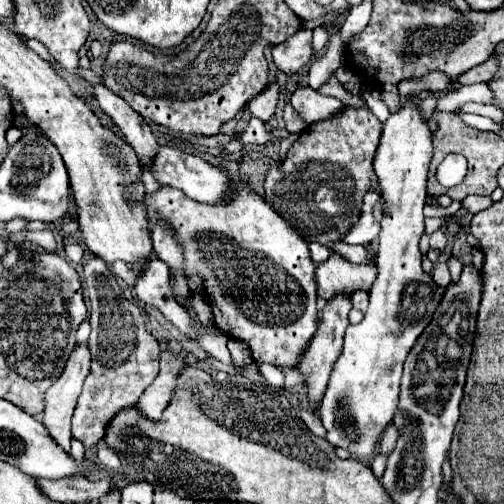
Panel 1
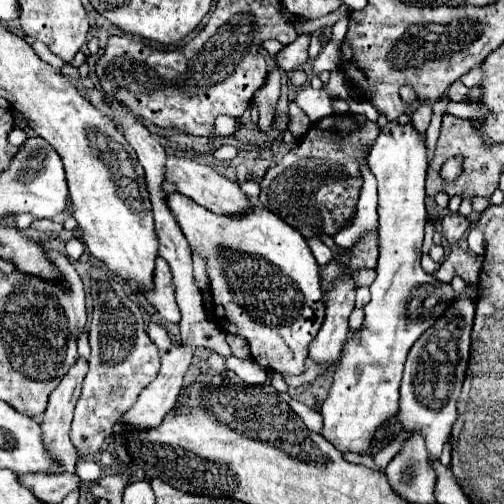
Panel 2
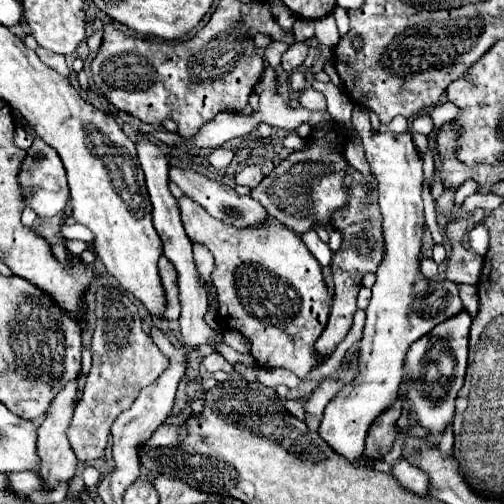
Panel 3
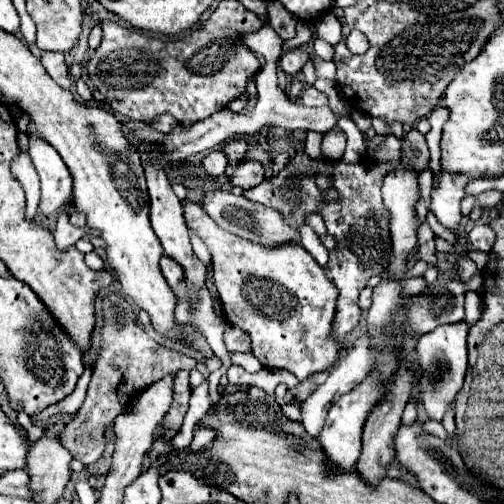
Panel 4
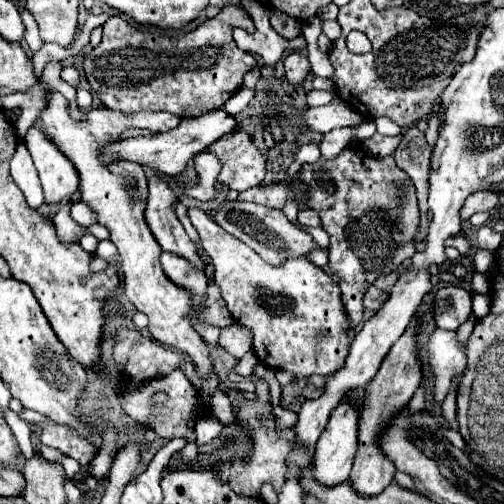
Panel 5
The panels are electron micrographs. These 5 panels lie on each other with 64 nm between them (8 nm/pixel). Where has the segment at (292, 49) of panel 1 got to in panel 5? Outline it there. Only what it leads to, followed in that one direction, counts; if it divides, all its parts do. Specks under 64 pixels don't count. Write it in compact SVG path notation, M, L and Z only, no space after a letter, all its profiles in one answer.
M290 52L284 58L284 72L286 72L286 80L294 86L302 84L306 74L310 72L310 62L306 58L306 54L302 52Z

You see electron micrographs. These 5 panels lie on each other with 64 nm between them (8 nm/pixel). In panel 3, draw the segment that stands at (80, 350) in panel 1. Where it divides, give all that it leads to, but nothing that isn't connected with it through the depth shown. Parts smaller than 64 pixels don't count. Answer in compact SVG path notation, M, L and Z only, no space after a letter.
M78 372L78 376L74 380L70 380L56 394L56 398L50 402L50 408L48 408L42 424L38 426L38 452L40 452L40 458L42 458L42 464L40 464L38 472L40 472L40 476L44 476L44 480L48 480L48 484L56 484L56 480L60 480L60 482L70 480L76 472L76 466L78 466L78 458L72 452L72 446L68 444L66 430L68 430L72 414L74 414L74 404L76 404L76 394L78 394L78 380L82 376L84 374Z

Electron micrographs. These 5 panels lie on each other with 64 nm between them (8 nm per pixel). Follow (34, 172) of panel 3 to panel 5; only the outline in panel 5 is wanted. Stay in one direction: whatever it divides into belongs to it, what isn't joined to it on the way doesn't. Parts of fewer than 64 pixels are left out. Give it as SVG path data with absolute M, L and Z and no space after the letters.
M36 126L26 132L24 144L28 146L40 174L46 204L58 206L68 200L78 190L76 168L72 168L72 162L64 158L64 154L60 154L60 150Z

